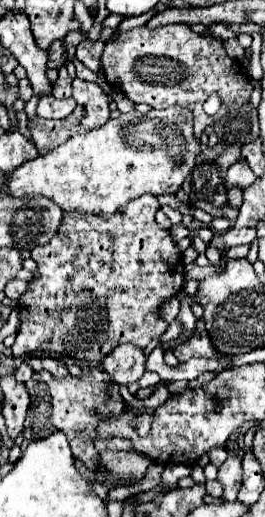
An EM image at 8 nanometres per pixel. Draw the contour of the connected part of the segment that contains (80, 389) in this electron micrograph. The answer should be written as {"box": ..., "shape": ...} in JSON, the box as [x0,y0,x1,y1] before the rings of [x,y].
{"box":[22,367,124,469],"shape":[[[84,367],[78,377],[66,375],[62,379],[52,377],[48,371],[38,371],[32,375],[26,387],[30,393],[30,407],[22,437],[26,441],[38,441],[56,431],[62,431],[68,437],[74,457],[88,469],[98,469],[100,453],[94,447],[96,427],[102,419],[118,419],[124,411],[124,399],[118,393],[118,383],[114,383],[110,375],[98,367]]]}

